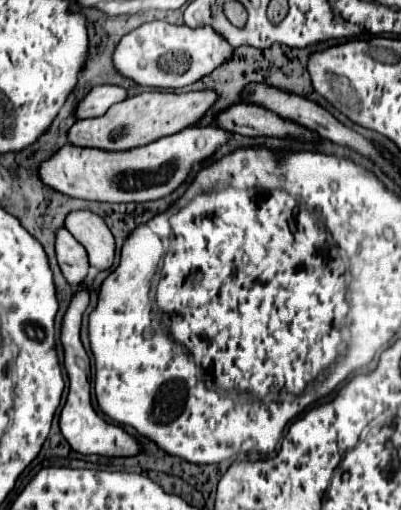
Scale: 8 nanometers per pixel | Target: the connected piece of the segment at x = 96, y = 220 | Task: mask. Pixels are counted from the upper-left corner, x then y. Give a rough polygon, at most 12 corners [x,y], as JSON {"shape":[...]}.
{"shape":[[72,212],[66,230],[86,248],[90,266],[108,270],[116,244],[106,222]]}

